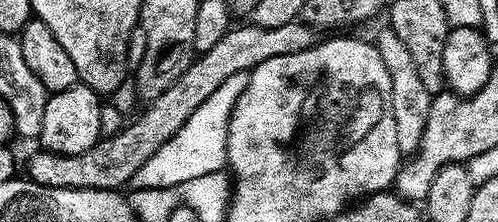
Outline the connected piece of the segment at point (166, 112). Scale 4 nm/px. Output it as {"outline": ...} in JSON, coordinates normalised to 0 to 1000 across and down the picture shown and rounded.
{"outline":[[[598,86],[584,104],[568,104],[568,122],[520,122],[506,104],[484,104],[478,122],[462,122],[456,158],[424,212],[424,230],[390,252],[388,275],[307,455],[289,477],[291,495],[261,554],[253,581],[237,599],[205,613],[175,680],[159,680],[159,698],[127,698],[96,680],[74,680],[74,694],[52,734],[56,811],[94,842],[135,842],[137,851],[231,851],[249,856],[257,838],[263,788],[287,752],[287,734],[309,721],[329,676],[335,626],[384,536],[384,514],[408,468],[408,446],[422,437],[462,338],[500,329],[520,284],[536,284],[536,266],[560,266],[560,248],[592,248],[600,230],[616,230],[641,180],[639,135],[627,113]]]}

